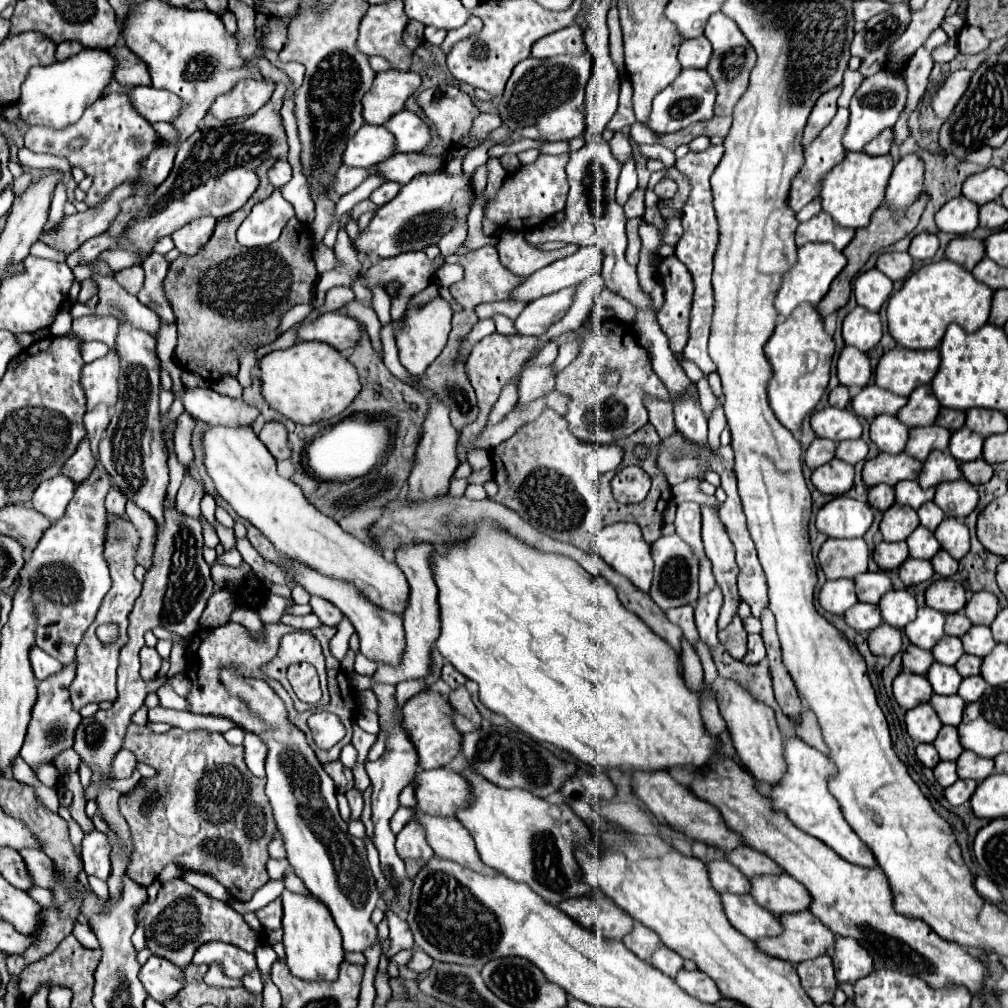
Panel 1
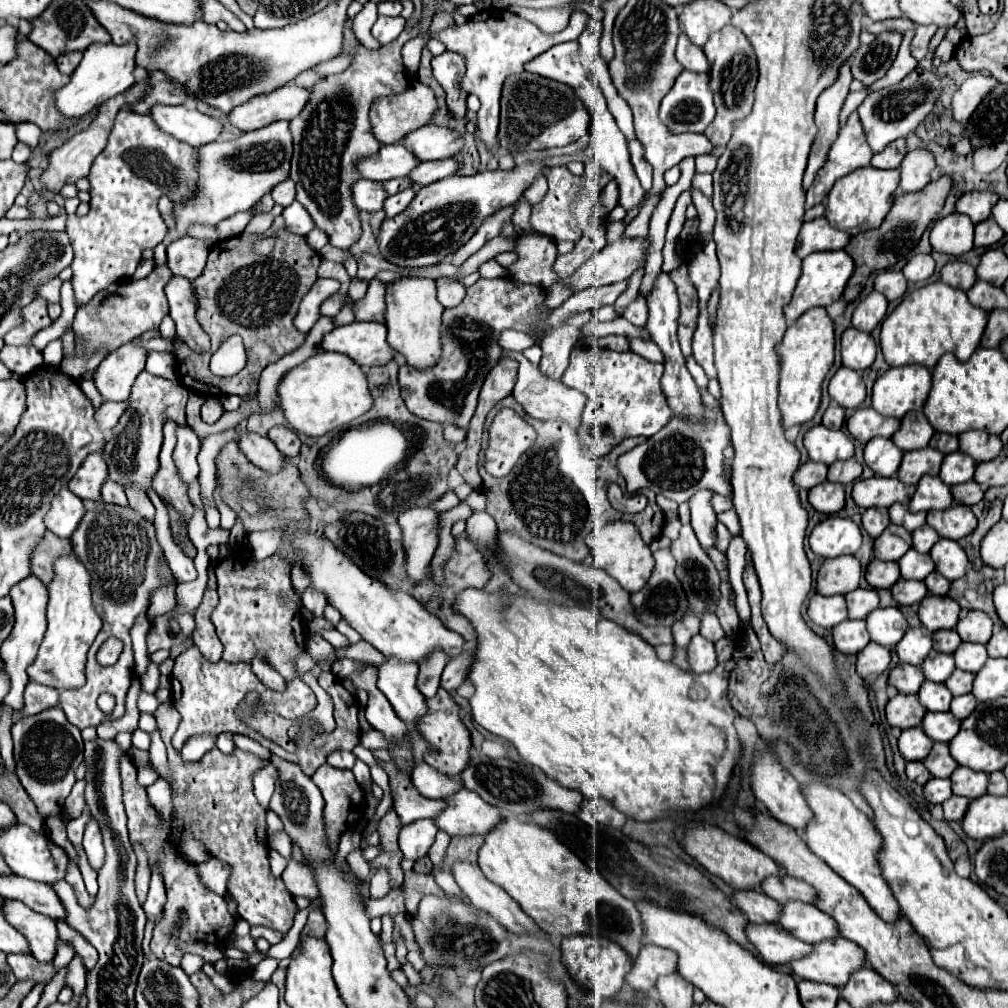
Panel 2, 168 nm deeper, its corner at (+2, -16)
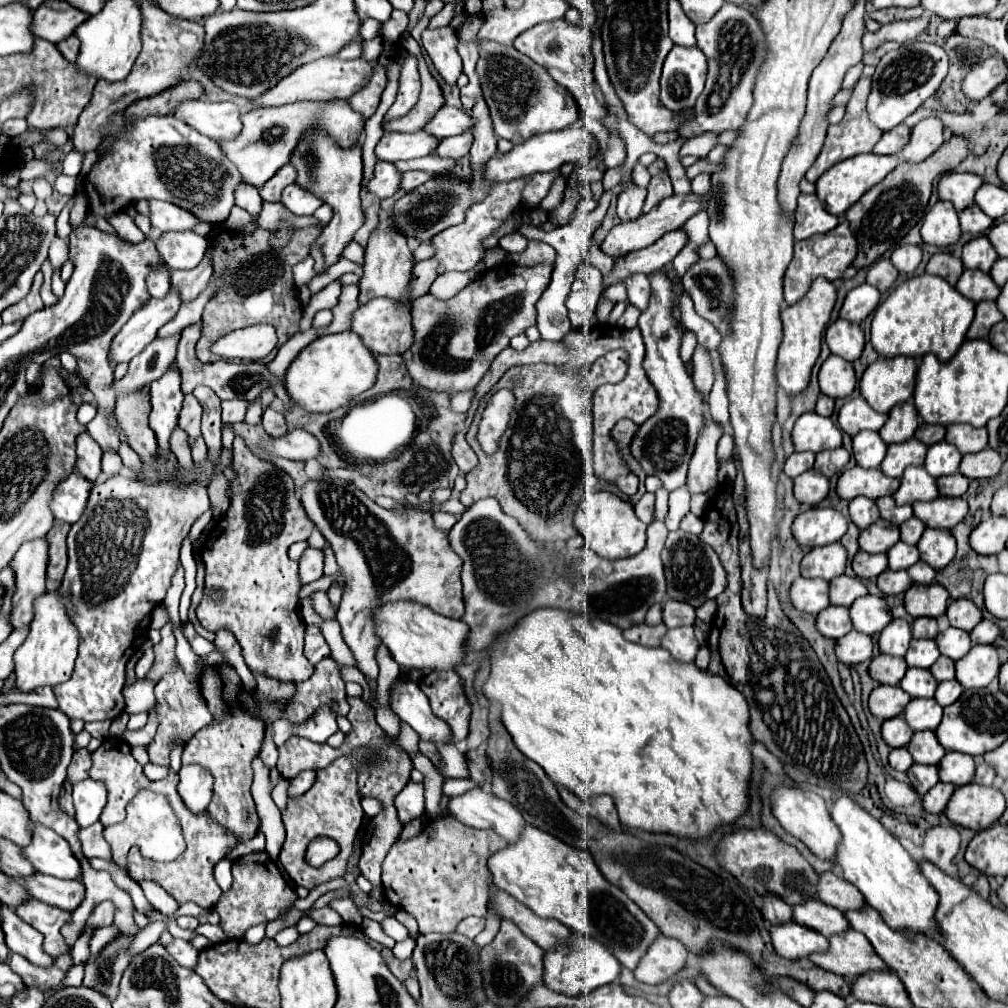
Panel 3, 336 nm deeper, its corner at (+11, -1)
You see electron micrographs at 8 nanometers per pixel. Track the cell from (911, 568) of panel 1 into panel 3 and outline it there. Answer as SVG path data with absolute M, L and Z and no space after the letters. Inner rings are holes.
M887 569L877 577L877 587L881 589L883 595L899 595L911 587L911 579L909 579L907 571Z

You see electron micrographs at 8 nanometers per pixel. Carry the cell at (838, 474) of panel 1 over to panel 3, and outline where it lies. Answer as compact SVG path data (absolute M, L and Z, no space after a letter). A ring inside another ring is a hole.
M809 469L809 471L801 473L799 477L793 479L793 483L795 483L795 487L793 487L795 499L799 503L811 505L811 507L821 503L827 497L827 493L829 493L827 477L821 475L819 471L815 471L815 469Z

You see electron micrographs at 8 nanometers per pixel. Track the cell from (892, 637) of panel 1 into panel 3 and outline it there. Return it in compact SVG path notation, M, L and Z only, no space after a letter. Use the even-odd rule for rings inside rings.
M849 631L845 637L841 637L835 643L835 655L845 665L857 665L867 659L871 659L873 653L873 641L869 635L859 631Z

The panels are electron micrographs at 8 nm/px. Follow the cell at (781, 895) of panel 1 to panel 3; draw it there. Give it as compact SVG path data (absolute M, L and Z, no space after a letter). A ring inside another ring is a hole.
M811 899L803 905L795 905L793 917L797 923L817 929L825 937L849 931L849 921L847 921L845 913L831 905L825 905L819 899Z

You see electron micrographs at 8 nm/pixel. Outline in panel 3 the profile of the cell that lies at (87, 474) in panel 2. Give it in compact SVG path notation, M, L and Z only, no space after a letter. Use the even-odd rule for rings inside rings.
M81 433L77 437L77 469L89 481L95 481L101 475L101 457L103 449L89 437L89 433Z

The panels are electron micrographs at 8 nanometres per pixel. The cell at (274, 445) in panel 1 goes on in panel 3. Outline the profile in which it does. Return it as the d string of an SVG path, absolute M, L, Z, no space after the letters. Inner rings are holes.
M267 407L265 413L263 413L263 427L271 437L285 437L285 433L287 433L285 415L281 411Z

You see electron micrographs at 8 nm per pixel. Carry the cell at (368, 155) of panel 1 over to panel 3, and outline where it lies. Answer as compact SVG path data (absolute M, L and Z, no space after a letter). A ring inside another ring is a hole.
M425 131L415 133L385 133L375 147L375 153L381 161L399 161L431 155L437 149L437 137Z

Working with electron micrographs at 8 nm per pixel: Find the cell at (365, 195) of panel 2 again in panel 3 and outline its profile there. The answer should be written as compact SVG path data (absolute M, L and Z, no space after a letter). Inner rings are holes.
M377 161L375 177L369 181L367 189L381 199L393 197L401 189L401 177L403 177L403 173L393 163Z

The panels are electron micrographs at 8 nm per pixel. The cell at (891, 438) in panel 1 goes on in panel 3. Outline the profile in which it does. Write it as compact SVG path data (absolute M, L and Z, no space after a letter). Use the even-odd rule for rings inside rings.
M861 431L853 437L853 457L865 469L875 469L885 457L887 445L875 431Z

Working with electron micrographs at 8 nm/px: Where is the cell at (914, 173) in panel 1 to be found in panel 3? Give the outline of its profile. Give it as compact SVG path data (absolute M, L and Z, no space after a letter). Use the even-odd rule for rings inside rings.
M927 117L913 127L911 141L899 155L907 163L919 163L927 159L933 151L937 151L943 145L943 141L945 141L945 127L941 119Z

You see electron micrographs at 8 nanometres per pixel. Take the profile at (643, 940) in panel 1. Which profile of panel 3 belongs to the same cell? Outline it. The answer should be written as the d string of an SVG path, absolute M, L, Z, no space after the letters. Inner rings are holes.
M657 937L645 957L639 961L635 969L635 979L649 985L659 985L679 973L687 963L689 951L685 945L673 937Z

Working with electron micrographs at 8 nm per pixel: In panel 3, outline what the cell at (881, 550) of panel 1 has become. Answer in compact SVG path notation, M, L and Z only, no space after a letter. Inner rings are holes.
M857 551L851 565L853 565L853 571L859 579L873 579L887 569L887 555L885 553L869 555L865 551Z

